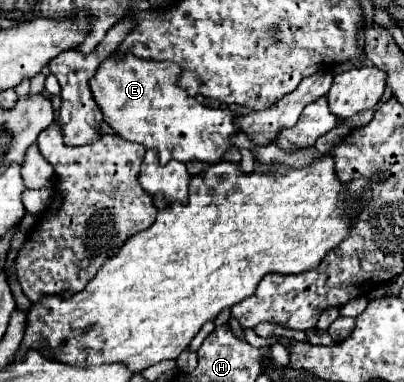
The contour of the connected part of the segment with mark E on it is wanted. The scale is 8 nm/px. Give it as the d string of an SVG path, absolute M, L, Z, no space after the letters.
M126 53L122 59L110 55L90 79L90 89L114 133L146 149L158 149L162 165L170 159L214 165L234 145L232 137L238 133L234 113L198 103L176 85L178 73L180 67L176 63L144 61L132 53Z

